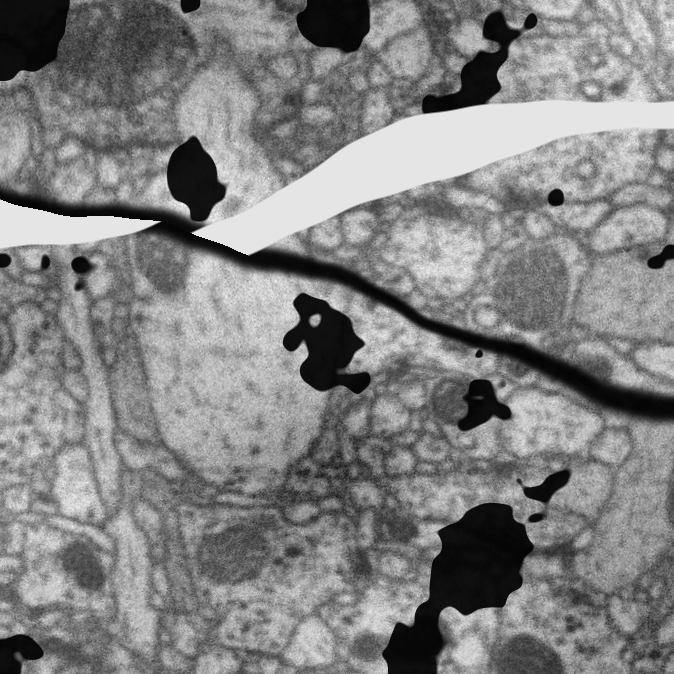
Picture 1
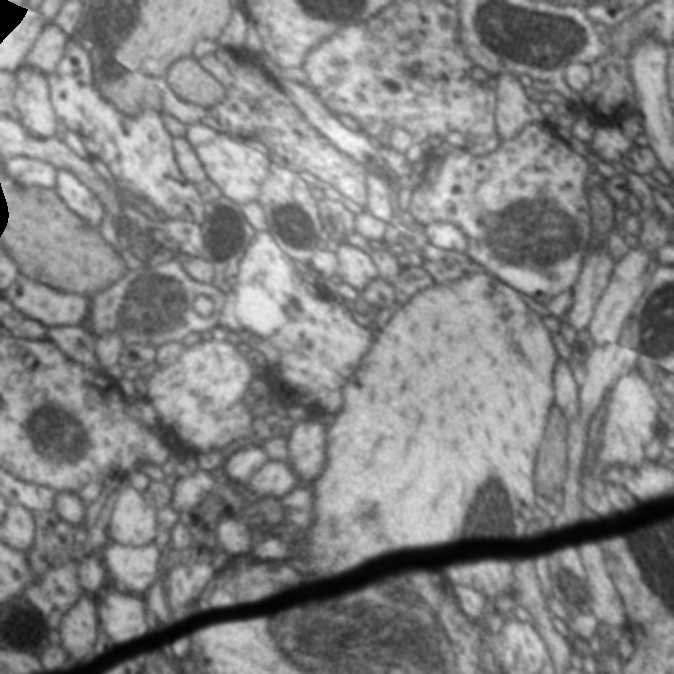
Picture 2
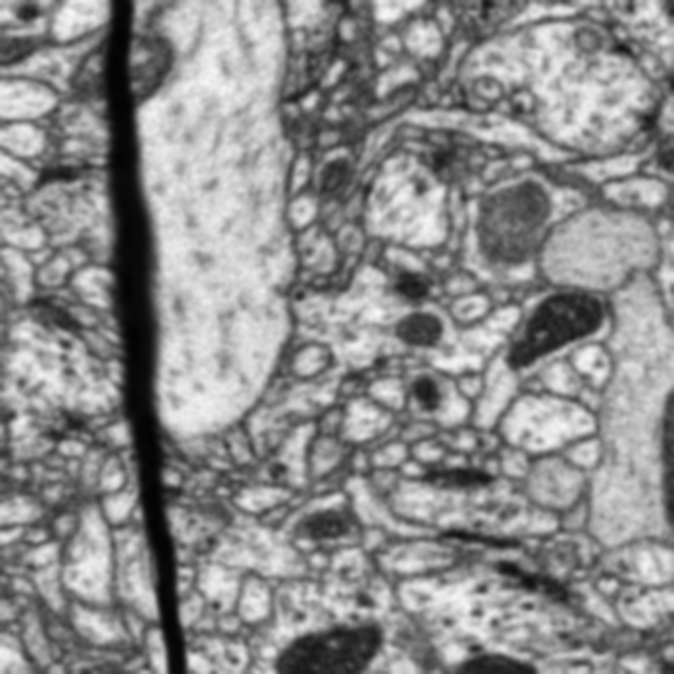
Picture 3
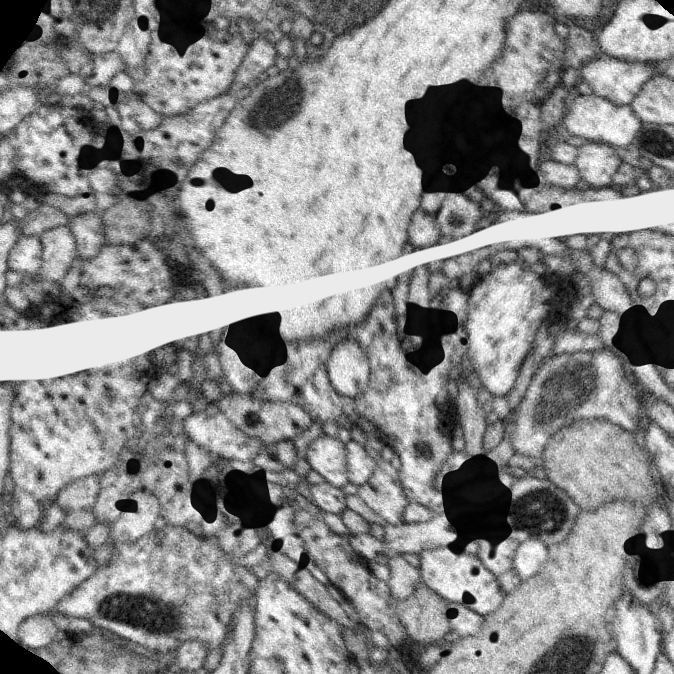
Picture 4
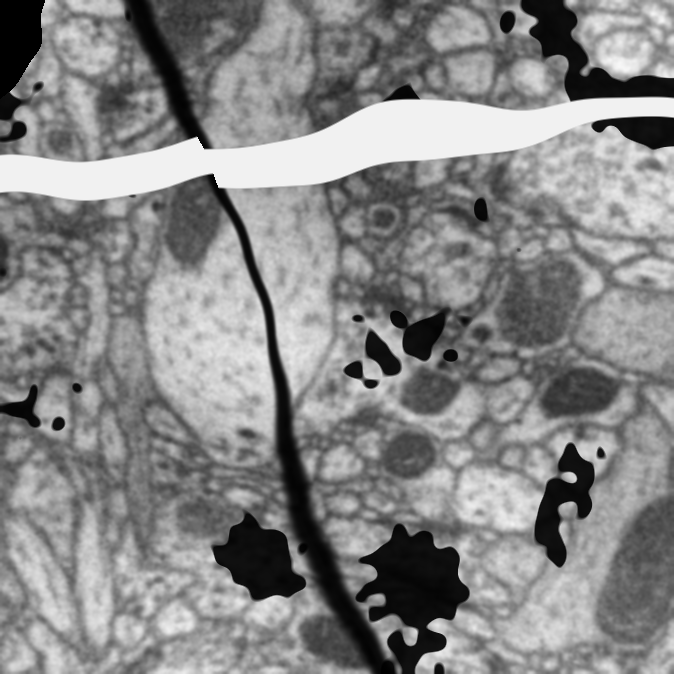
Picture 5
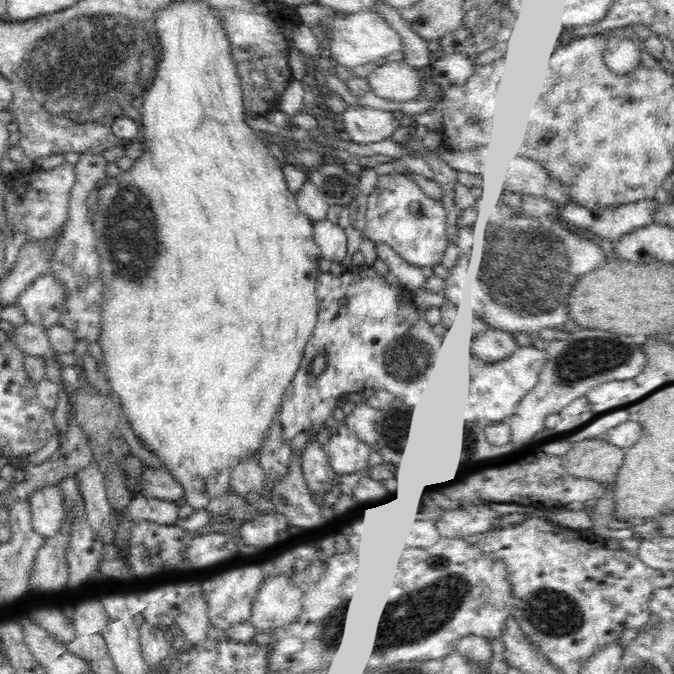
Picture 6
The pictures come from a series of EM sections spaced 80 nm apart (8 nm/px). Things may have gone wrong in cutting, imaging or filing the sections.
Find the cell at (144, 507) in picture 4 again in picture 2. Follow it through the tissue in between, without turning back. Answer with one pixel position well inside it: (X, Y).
(514, 110)

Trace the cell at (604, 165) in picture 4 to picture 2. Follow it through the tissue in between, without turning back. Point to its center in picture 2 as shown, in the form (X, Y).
(132, 517)

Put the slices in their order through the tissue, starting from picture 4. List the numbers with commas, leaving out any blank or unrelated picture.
4, 3, 6, 5, 1, 2

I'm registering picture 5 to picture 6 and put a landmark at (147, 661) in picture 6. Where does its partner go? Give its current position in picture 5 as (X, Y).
(118, 655)

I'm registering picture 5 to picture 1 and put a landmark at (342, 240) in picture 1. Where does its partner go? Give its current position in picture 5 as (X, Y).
(364, 227)

